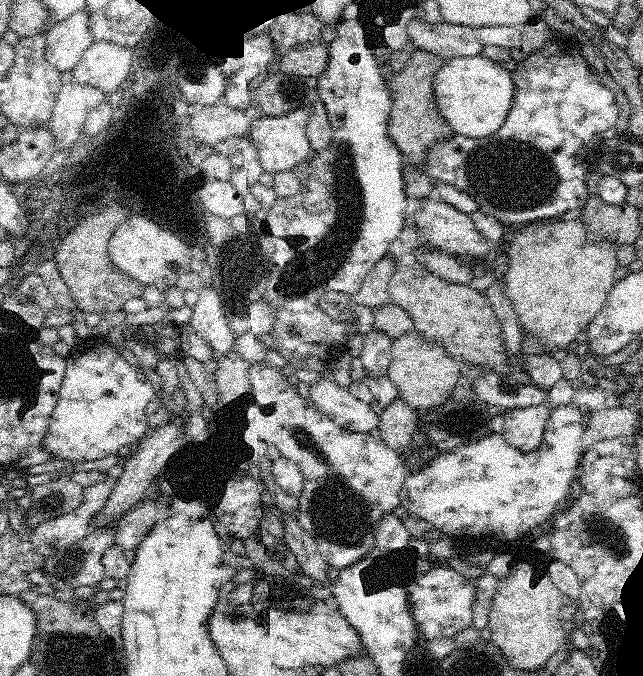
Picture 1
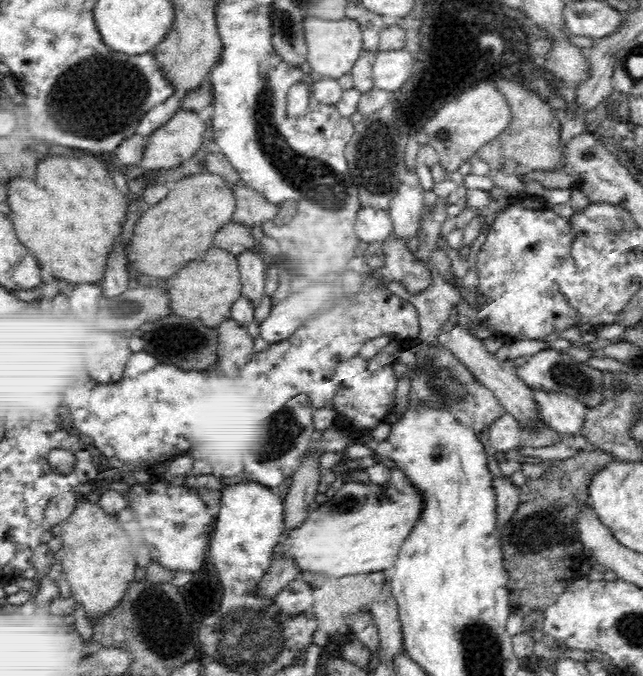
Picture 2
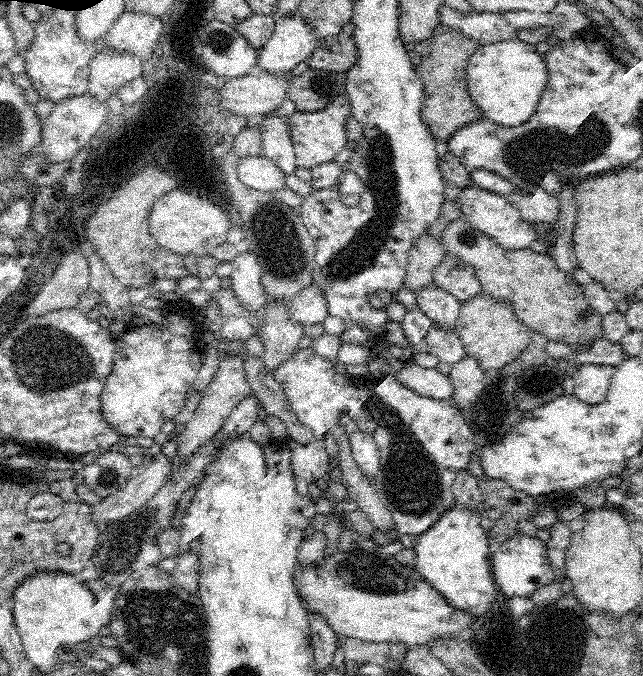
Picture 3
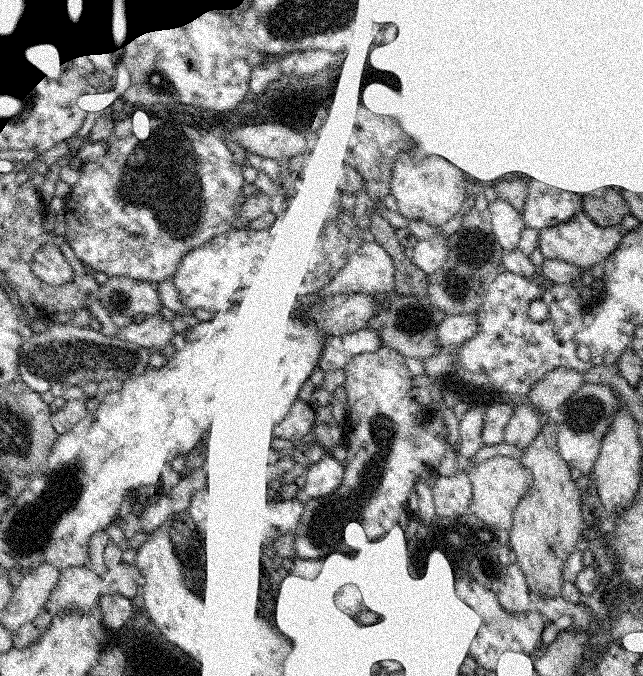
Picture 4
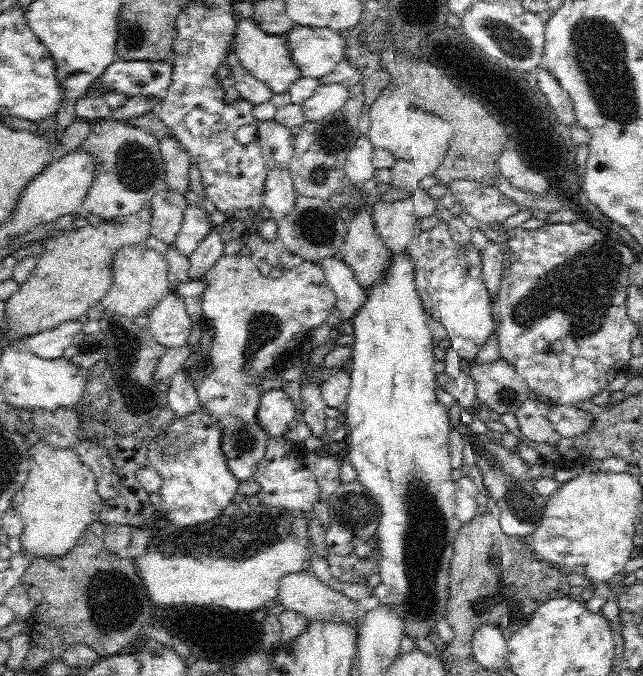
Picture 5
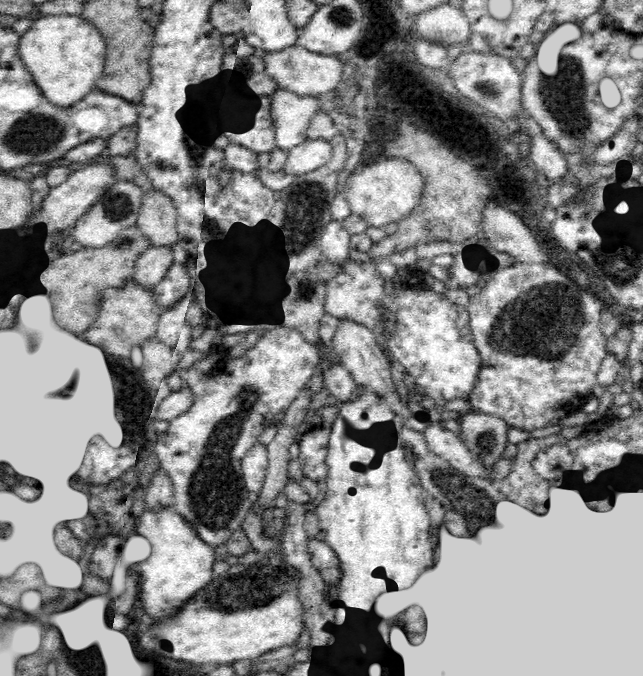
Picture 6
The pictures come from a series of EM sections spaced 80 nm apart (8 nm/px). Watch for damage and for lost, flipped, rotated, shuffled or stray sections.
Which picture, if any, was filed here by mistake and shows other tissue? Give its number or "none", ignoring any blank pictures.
none

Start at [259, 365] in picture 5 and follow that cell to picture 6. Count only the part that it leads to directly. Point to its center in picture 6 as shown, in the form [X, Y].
[235, 398]

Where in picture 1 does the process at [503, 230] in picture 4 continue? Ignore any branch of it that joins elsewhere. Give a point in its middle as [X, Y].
[221, 200]

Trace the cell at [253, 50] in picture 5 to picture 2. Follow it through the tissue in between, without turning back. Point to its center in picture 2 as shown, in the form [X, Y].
[332, 47]

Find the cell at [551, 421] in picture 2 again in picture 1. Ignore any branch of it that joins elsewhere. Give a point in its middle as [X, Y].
[48, 539]

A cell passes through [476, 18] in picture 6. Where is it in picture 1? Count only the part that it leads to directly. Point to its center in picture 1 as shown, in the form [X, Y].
[27, 95]

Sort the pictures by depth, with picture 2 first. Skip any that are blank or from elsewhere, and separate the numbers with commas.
2, 1, 3, 6, 4, 5

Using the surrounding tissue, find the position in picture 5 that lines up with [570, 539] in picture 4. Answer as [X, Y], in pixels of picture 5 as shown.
[47, 260]

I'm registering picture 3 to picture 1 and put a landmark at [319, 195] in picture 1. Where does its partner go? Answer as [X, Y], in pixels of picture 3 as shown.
[353, 188]

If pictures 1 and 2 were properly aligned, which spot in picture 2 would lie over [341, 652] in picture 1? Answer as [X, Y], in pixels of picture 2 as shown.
[284, 569]

